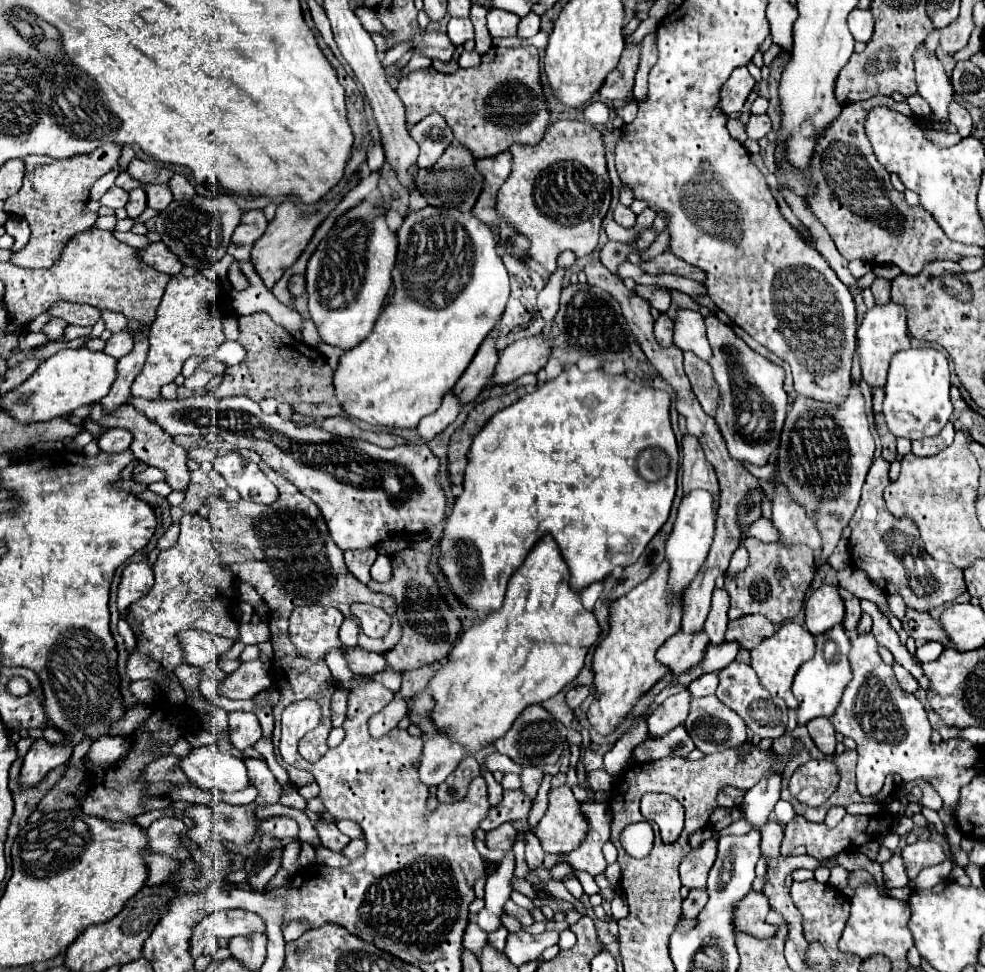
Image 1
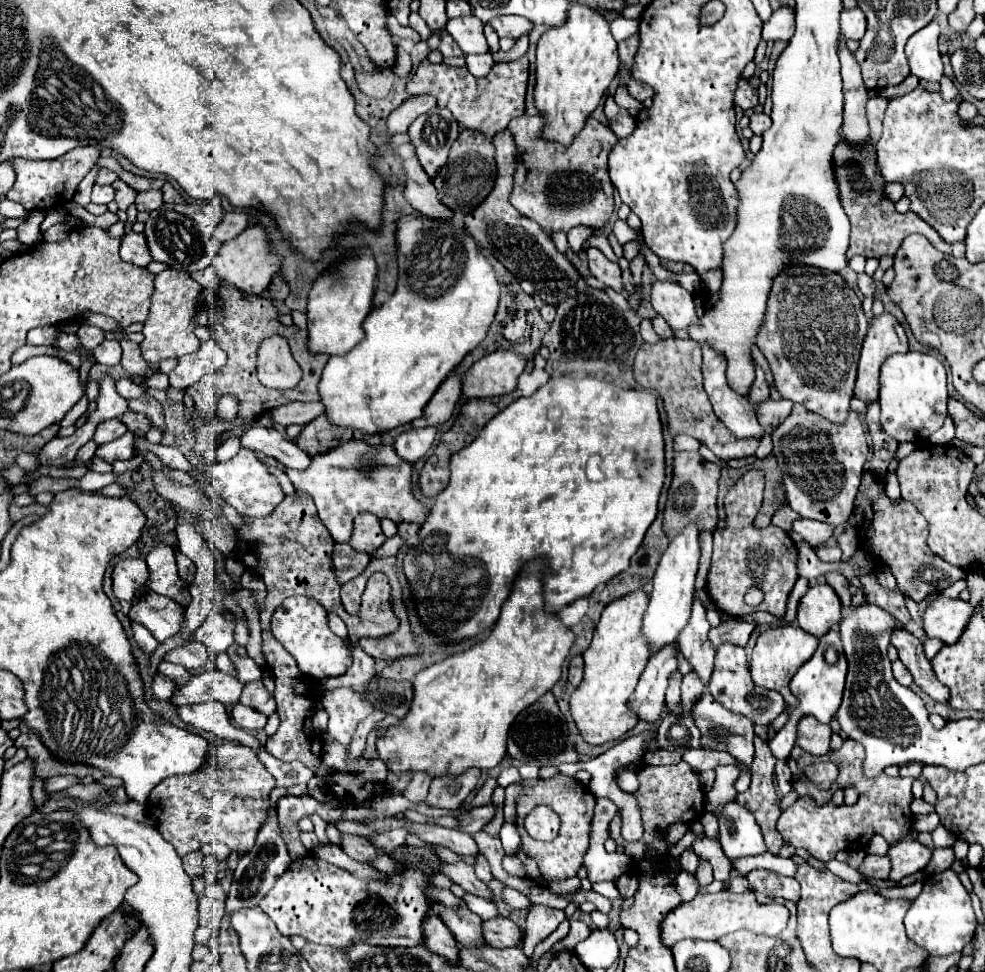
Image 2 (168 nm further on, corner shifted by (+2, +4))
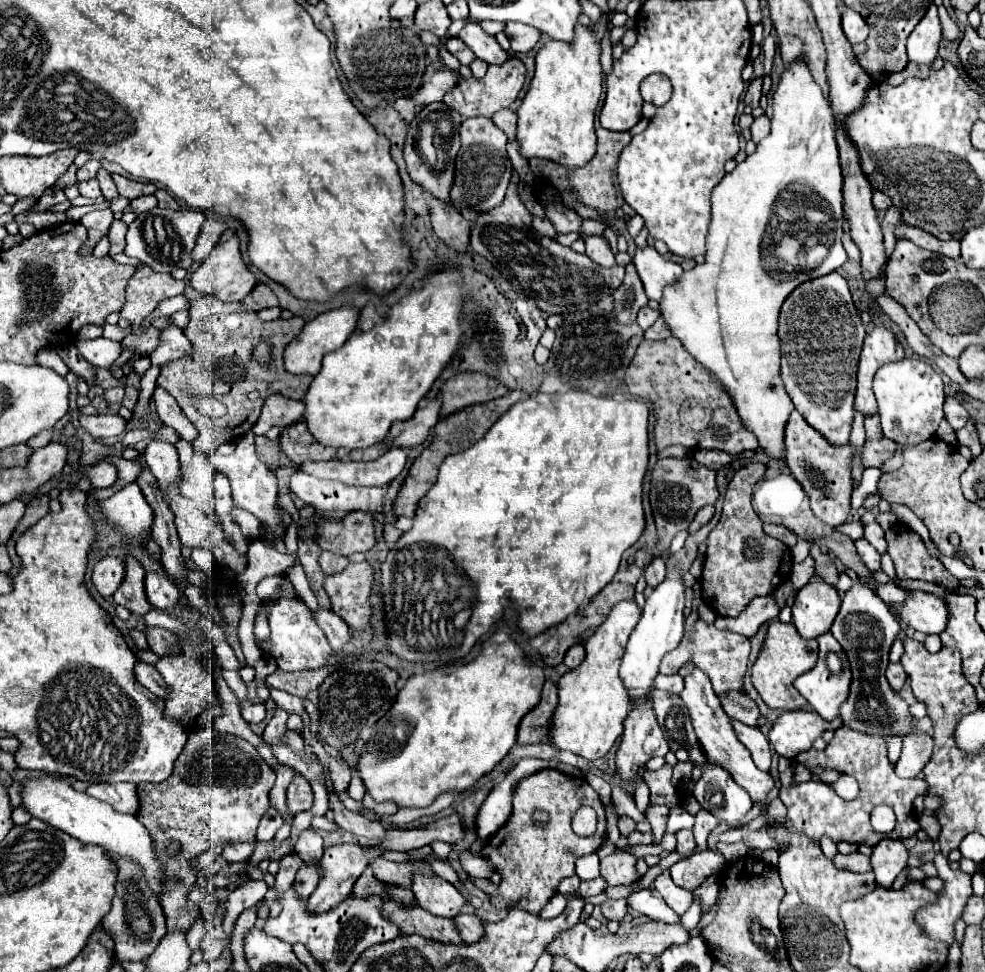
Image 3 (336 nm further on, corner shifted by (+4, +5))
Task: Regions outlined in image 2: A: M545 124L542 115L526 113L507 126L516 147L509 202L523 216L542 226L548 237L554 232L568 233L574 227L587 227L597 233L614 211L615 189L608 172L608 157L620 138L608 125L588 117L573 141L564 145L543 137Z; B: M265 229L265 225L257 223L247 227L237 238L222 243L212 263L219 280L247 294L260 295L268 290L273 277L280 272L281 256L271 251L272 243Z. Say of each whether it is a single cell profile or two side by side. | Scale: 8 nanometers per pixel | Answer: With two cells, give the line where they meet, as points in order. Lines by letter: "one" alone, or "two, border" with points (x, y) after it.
A: one
B: one

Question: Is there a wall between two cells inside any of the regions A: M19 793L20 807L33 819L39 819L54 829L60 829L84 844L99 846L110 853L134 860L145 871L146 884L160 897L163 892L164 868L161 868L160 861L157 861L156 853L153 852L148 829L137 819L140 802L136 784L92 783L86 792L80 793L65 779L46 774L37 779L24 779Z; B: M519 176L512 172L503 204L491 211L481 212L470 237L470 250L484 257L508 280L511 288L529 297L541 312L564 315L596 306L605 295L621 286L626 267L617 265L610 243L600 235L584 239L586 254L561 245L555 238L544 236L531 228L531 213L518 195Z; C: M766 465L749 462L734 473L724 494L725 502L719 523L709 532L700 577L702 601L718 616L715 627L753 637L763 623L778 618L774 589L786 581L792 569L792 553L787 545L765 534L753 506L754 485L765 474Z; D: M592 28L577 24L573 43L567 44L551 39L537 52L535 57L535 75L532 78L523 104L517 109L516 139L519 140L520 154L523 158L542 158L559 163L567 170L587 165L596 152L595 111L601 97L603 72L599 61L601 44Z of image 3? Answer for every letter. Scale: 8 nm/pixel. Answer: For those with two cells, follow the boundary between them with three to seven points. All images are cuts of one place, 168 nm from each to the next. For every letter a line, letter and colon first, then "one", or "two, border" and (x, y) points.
A: two, border (85, 792), (99, 800), (103, 800), (118, 812), (136, 816)
B: two, border (586, 253), (594, 262), (603, 267), (611, 267), (615, 264)
C: two, border (773, 592), (755, 596), (737, 616), (718, 616)
D: one

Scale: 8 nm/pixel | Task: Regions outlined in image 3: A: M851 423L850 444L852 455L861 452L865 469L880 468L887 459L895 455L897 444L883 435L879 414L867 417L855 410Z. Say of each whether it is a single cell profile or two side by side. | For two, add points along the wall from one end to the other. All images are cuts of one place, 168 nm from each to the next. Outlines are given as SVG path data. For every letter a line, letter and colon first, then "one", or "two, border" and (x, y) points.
A: two, border (865, 416), (862, 426), (866, 437), (861, 452)

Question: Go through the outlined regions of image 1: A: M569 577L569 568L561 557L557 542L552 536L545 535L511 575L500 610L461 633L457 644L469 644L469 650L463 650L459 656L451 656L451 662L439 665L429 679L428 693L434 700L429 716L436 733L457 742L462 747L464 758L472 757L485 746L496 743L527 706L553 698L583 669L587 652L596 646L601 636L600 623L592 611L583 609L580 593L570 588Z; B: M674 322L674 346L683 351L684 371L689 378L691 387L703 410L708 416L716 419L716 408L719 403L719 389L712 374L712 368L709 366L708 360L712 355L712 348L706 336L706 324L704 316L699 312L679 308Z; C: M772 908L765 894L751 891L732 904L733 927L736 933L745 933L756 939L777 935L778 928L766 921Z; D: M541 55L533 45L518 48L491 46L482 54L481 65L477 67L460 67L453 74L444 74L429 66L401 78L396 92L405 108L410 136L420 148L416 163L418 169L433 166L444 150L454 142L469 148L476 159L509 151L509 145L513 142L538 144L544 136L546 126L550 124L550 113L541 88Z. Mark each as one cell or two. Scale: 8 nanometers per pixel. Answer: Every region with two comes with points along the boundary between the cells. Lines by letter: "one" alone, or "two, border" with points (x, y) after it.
A: one
B: two, border (683, 351), (693, 351), (707, 361)
C: one
D: two, border (409, 126), (426, 115), (436, 112), (449, 127), (455, 141)

